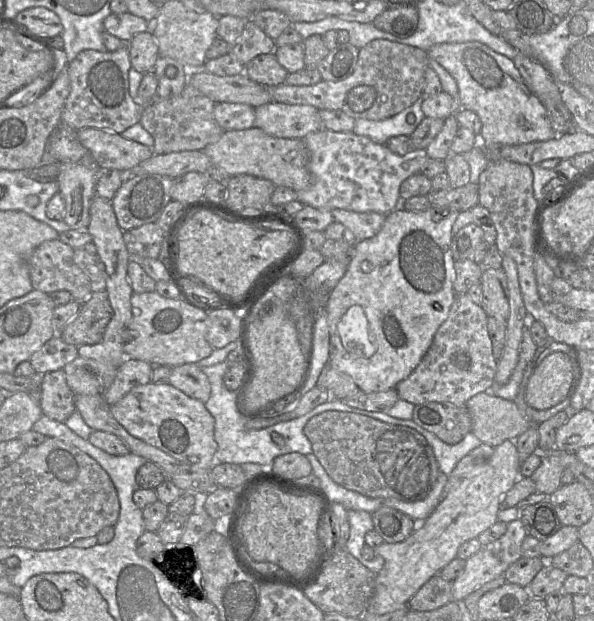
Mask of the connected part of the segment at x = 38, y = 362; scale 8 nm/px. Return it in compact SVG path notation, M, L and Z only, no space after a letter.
M58 334L35 352L30 363L37 374L61 370L78 357L78 347L66 343Z

